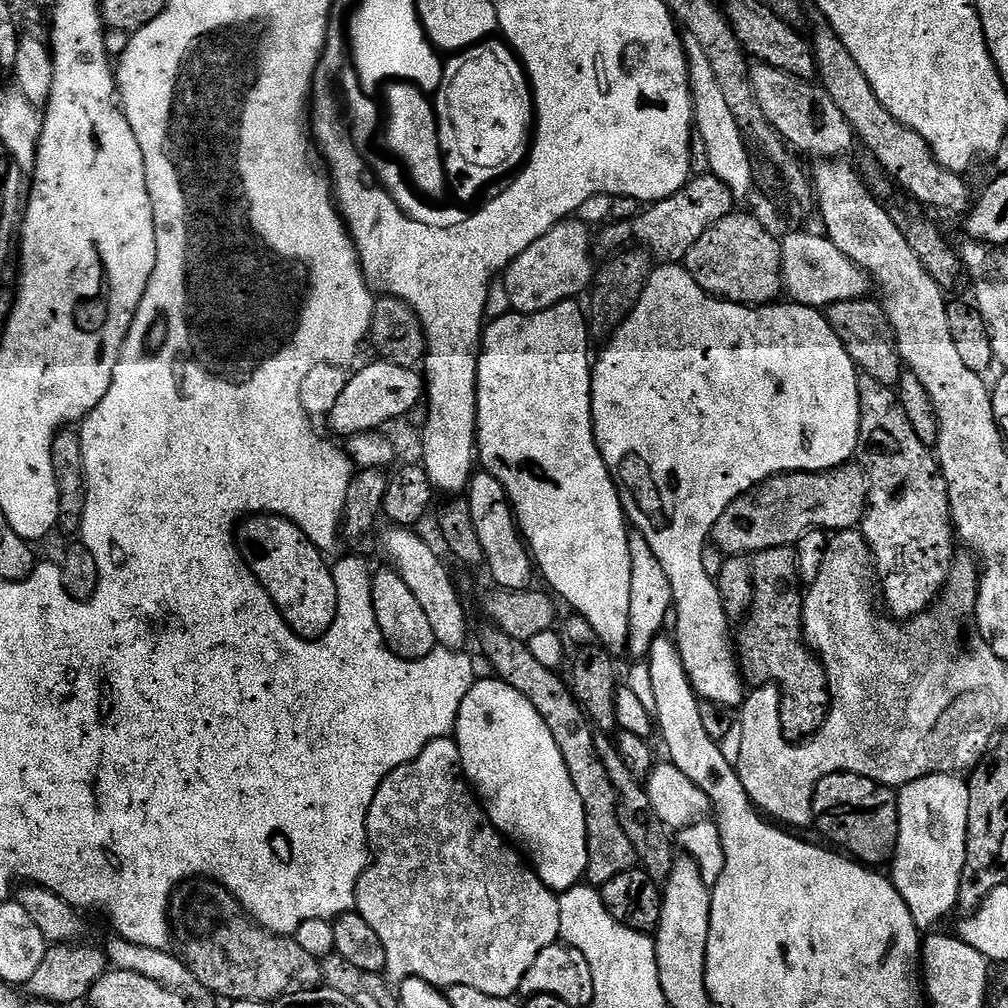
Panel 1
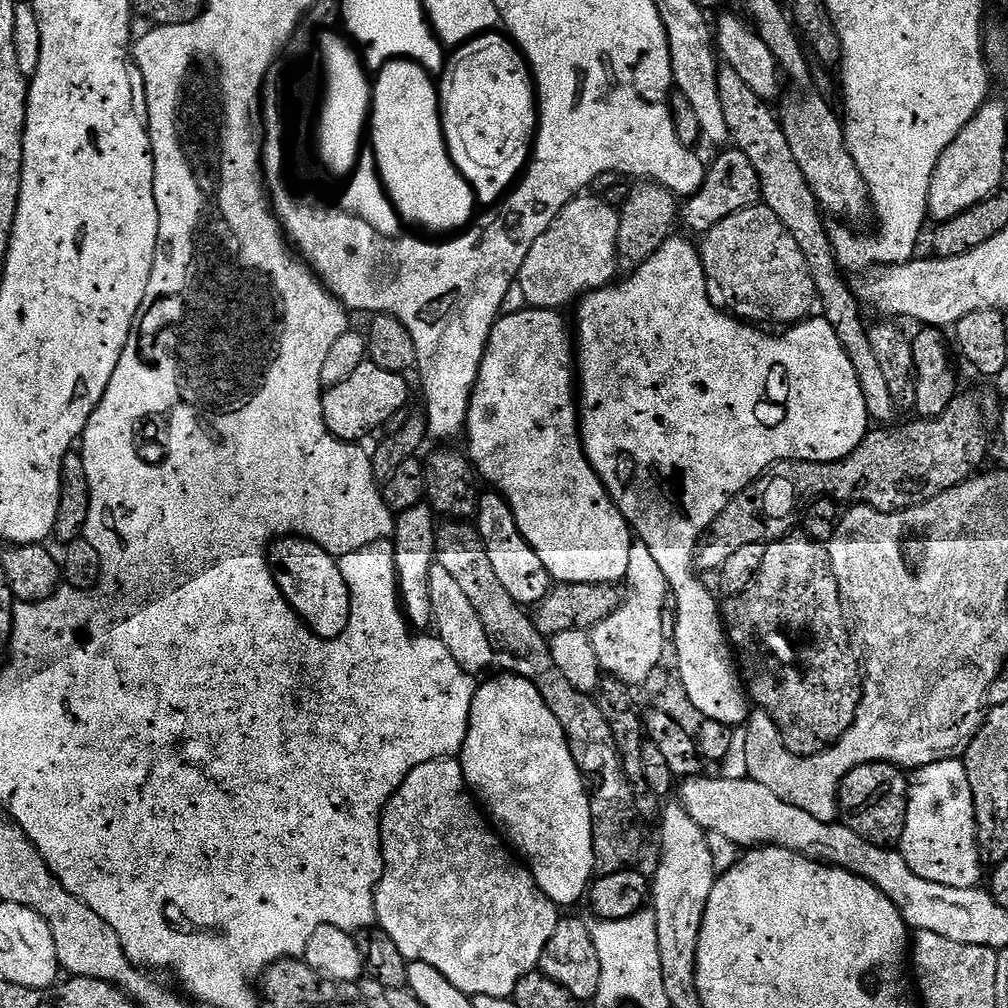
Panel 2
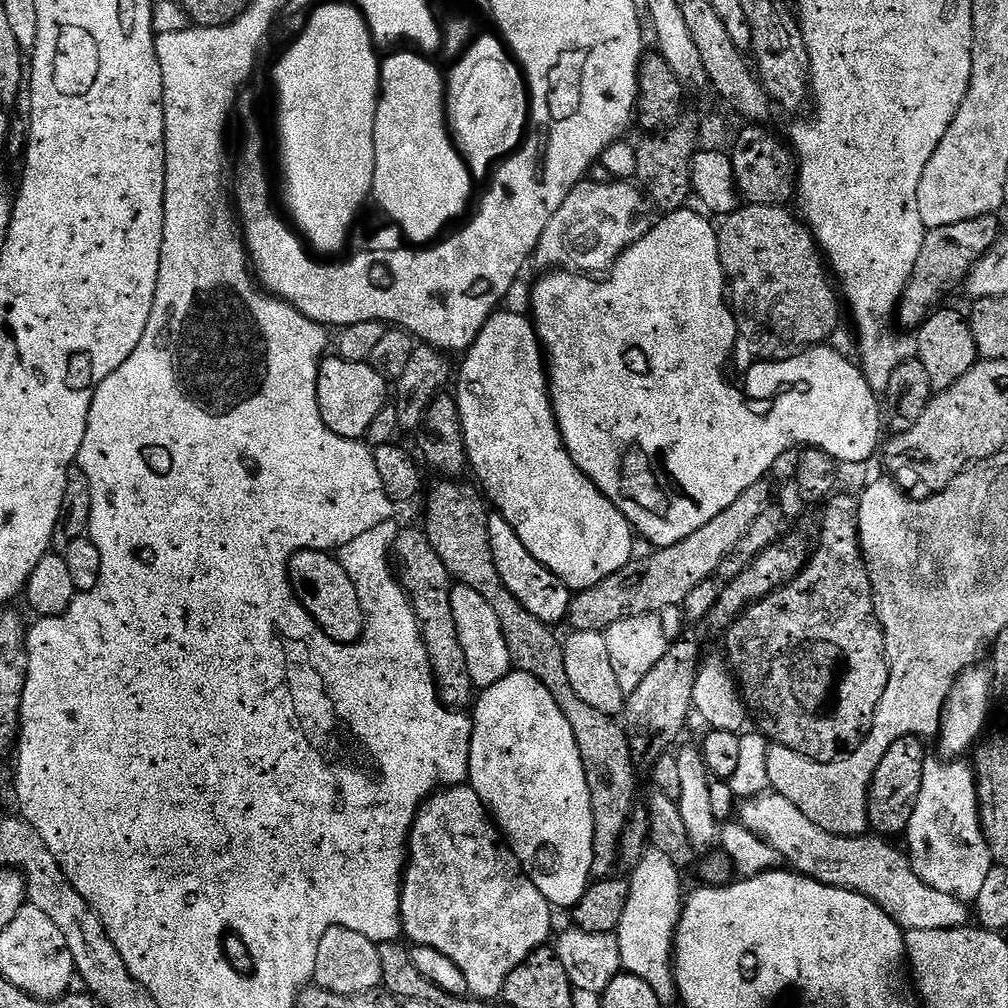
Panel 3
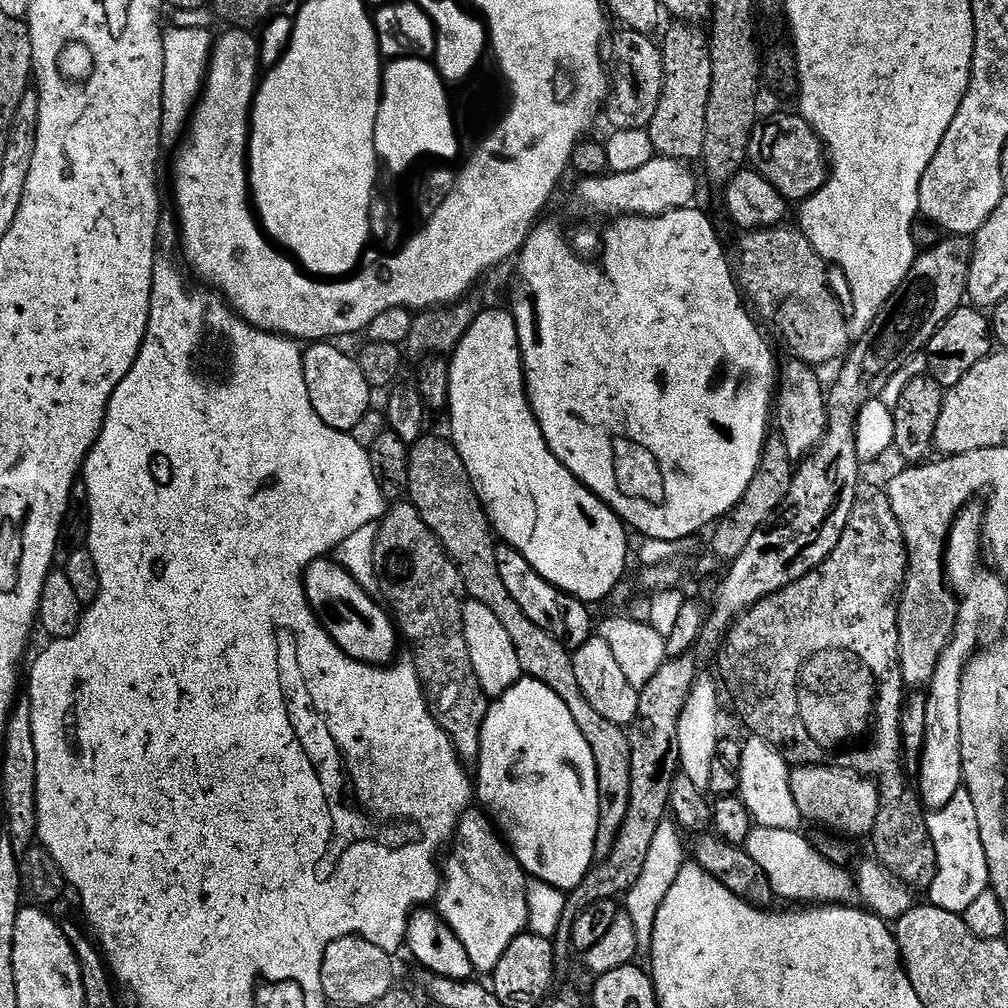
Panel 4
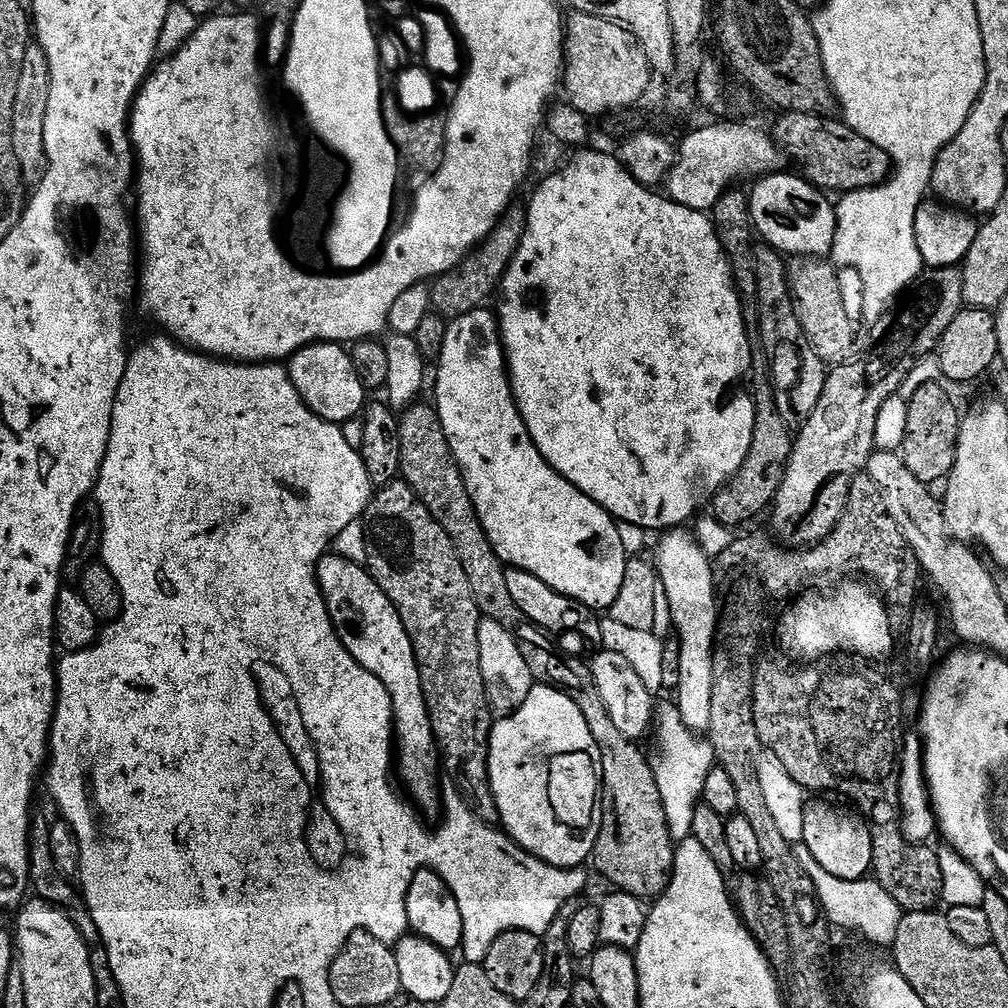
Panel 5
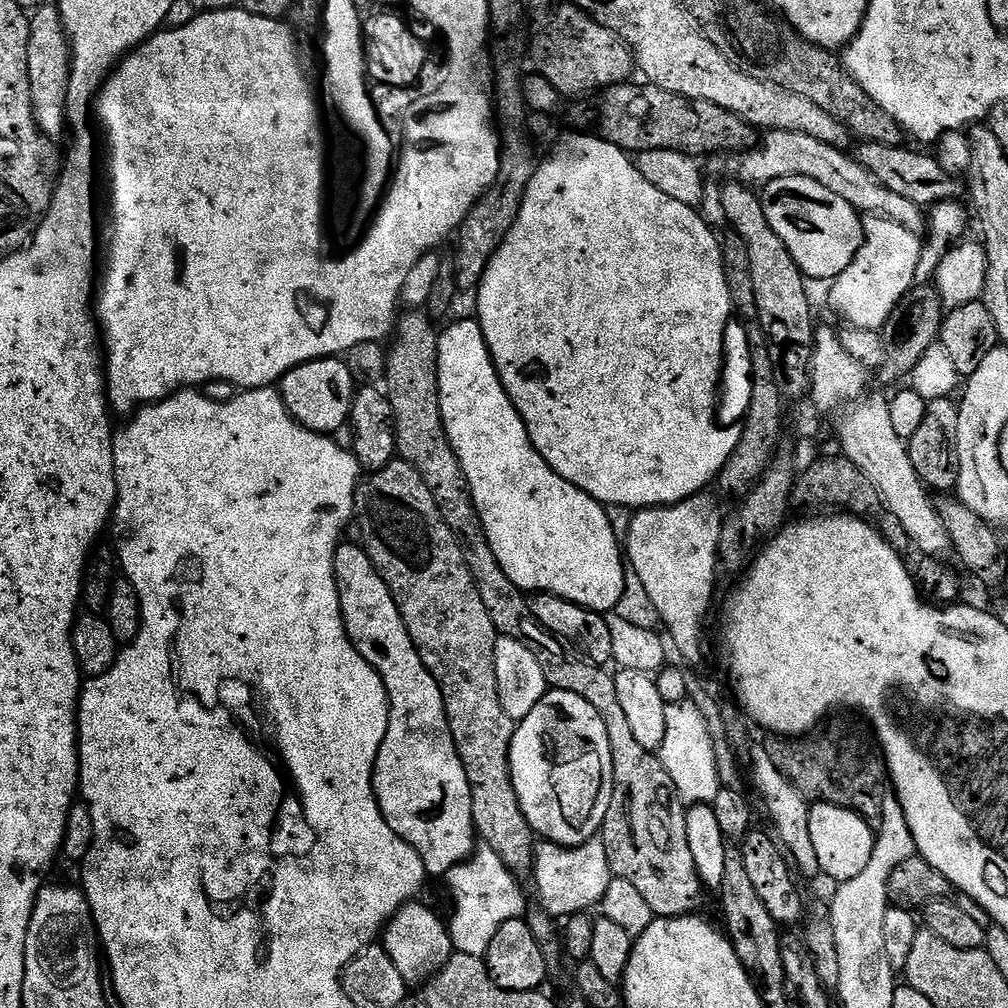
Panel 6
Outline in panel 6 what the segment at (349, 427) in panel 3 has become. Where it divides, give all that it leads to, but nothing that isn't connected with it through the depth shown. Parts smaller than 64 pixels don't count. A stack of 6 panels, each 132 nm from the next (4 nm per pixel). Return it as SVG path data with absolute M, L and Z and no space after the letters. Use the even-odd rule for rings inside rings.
M340 358L311 360L290 370L278 382L278 391L288 413L306 430L325 434L336 434L343 424L345 427L349 423L357 387L347 363Z

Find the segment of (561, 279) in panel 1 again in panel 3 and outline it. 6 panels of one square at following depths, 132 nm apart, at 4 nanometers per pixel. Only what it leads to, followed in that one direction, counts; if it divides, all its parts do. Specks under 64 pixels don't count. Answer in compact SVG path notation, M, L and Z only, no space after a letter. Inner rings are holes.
M581 182L558 206L554 218L542 230L542 238L534 253L534 264L540 270L563 270L577 274L604 274L633 242L643 236L645 225L636 224L645 201L632 182L592 184Z

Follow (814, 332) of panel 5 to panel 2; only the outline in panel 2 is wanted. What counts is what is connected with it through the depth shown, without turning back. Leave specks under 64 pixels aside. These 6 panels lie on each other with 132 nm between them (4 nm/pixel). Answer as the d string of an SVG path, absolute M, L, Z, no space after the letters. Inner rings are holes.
M763 202L728 215L722 222L714 225L710 231L703 233L701 240L704 241L699 241L698 244L700 250L700 267L704 269L706 286L708 287L708 300L714 307L735 316L738 320L751 322L756 326L765 326L764 324L784 324L780 326L791 326L793 324L799 324L801 320L805 319L811 313L808 311L814 308L817 298L814 278L806 266L806 258L802 258L802 250L798 250L798 242L794 242L794 234L790 234L790 230L786 230L786 226L782 226L782 222L778 219L778 214L774 214L774 210L767 208Z

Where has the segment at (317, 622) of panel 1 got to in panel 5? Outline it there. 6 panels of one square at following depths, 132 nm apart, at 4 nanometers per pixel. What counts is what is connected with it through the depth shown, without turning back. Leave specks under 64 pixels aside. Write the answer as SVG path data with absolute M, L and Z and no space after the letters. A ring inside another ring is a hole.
M326 554L322 557L320 565L316 567L316 581L320 583L326 610L330 614L332 625L342 646L346 646L348 653L362 667L370 670L370 674L374 674L374 678L378 678L378 682L382 682L390 694L394 721L394 748L398 753L399 783L401 780L408 787L407 795L410 797L411 803L425 817L439 817L442 812L442 783L440 784L439 778L436 777L436 771L441 771L442 756L438 751L438 741L432 729L432 718L428 713L426 694L422 690L422 678L418 670L414 646L410 642L410 634L406 634L406 626L402 626L402 618L398 614L394 602L390 602L390 598L386 598L382 586L378 586L378 582L374 582L374 578L365 565L355 564L335 554Z

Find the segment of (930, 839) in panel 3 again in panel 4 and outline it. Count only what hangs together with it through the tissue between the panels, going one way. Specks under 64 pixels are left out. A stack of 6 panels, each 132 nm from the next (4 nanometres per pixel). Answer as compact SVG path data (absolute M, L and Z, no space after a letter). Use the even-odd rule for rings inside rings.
M962 790L954 794L946 806L929 811L927 817L934 854L938 854L934 882L926 889L927 899L935 908L962 914L966 906L971 906L990 888L990 870L986 866L986 850L982 850L982 834L978 834L978 814L974 814L974 802L967 790Z

